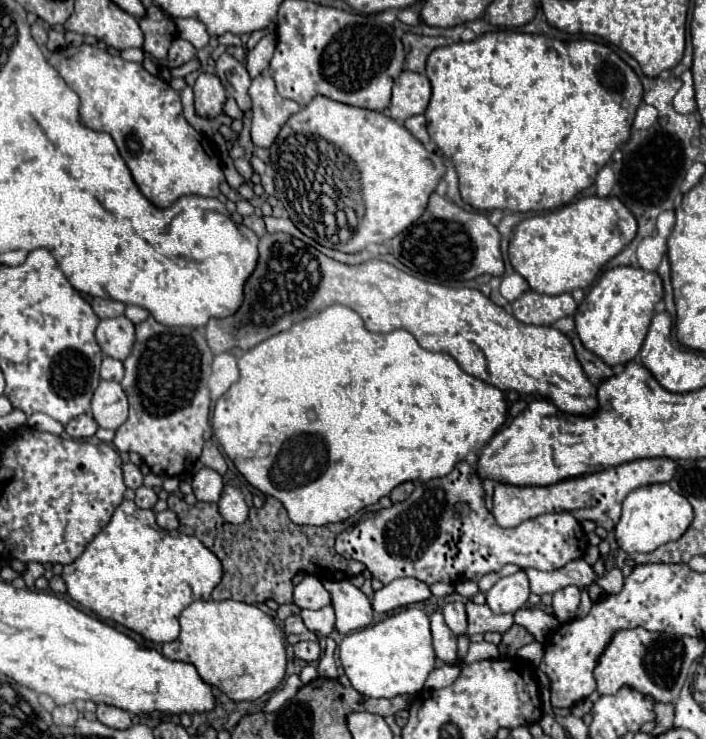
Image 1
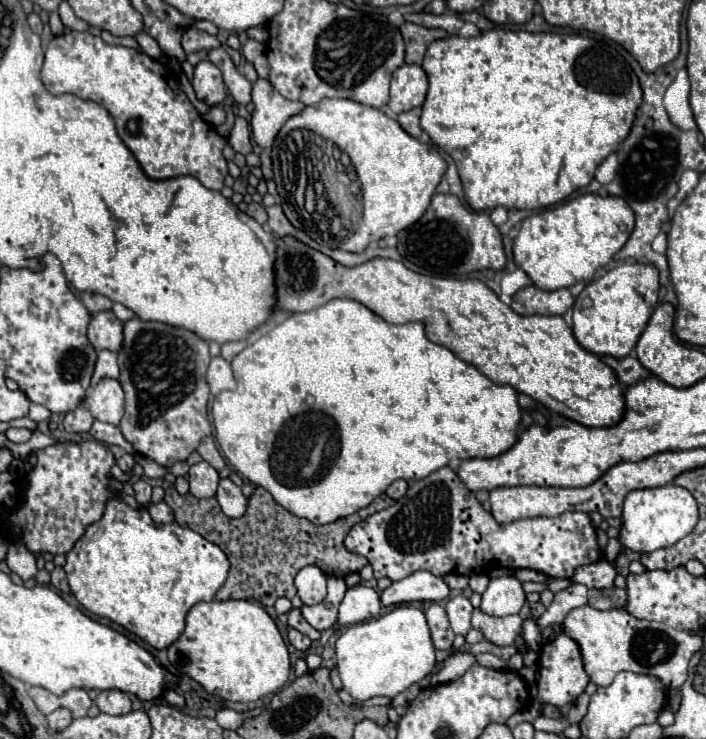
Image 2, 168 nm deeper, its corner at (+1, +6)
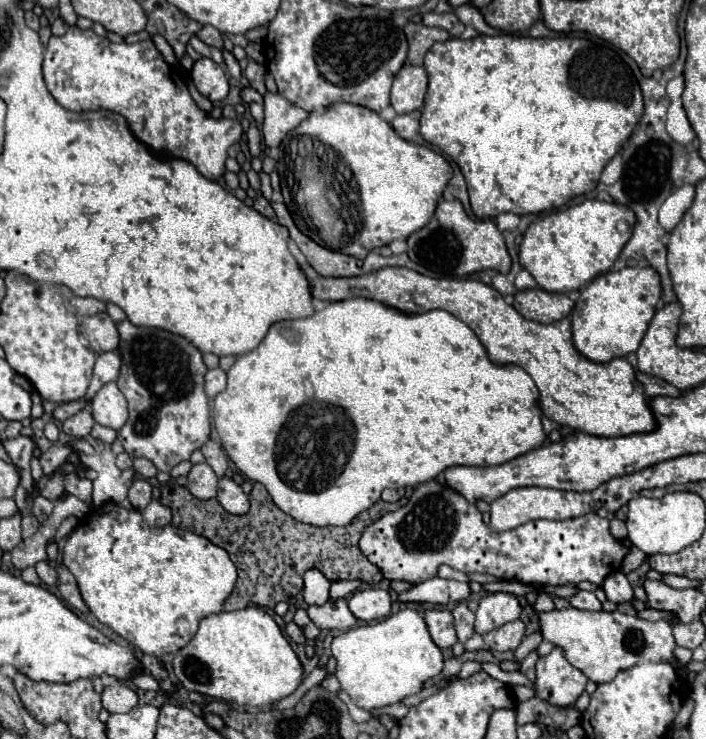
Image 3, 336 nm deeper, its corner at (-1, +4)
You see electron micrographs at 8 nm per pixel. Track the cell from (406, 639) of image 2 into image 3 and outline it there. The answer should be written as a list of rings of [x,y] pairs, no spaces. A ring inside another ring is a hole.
[[[412,608],[403,609],[403,611],[399,611],[395,615],[389,615],[387,619],[377,621],[377,623],[367,623],[367,625],[353,627],[353,629],[333,637],[331,653],[337,661],[335,675],[341,683],[341,689],[349,693],[351,701],[357,707],[367,709],[367,711],[387,707],[387,705],[393,705],[393,703],[401,703],[405,697],[419,693],[423,689],[425,681],[439,675],[441,669],[443,669],[441,649],[433,643],[423,617]]]

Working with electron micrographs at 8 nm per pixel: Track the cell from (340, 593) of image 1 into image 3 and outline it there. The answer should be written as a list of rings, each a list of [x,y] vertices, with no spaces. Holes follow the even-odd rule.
[[[363,589],[353,593],[349,609],[361,621],[377,621],[391,613],[391,595],[385,589]]]

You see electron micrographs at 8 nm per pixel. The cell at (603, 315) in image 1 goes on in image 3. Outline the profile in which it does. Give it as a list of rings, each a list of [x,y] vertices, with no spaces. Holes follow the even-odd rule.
[[[623,267],[595,277],[575,303],[571,325],[573,343],[581,355],[605,363],[637,351],[661,299],[659,273],[653,267]]]

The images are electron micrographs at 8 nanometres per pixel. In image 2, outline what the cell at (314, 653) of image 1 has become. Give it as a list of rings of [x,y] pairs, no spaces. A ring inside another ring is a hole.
[[[289,629],[289,643],[291,643],[297,651],[303,651],[303,653],[307,653],[309,647],[311,647],[311,639],[309,639],[307,635],[295,631],[295,629]]]

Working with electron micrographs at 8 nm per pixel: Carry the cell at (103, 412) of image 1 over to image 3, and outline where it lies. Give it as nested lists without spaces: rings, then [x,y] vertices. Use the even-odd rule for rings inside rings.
[[[107,383],[99,389],[91,403],[93,419],[109,429],[119,431],[127,421],[127,401],[115,383]]]

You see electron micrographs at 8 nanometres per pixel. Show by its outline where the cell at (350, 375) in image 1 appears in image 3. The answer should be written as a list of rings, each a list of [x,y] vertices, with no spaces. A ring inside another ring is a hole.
[[[353,297],[345,301],[333,301],[325,309],[317,311],[307,319],[279,321],[273,323],[265,339],[253,351],[237,357],[233,367],[227,371],[227,387],[213,398],[213,425],[221,437],[222,448],[227,451],[229,459],[237,465],[238,471],[247,475],[248,480],[261,483],[267,487],[275,505],[291,515],[293,519],[317,527],[327,525],[349,525],[361,511],[369,509],[383,489],[401,489],[415,487],[425,481],[439,477],[447,467],[453,465],[501,465],[519,455],[525,455],[545,441],[545,431],[541,423],[539,409],[539,391],[533,379],[519,365],[495,365],[491,363],[485,347],[473,333],[473,329],[461,319],[453,317],[443,309],[433,309],[427,313],[407,315],[399,309],[383,305],[375,299]],[[339,407],[351,417],[351,453],[349,453],[349,423],[339,423]]]

